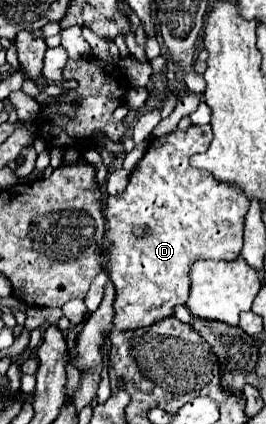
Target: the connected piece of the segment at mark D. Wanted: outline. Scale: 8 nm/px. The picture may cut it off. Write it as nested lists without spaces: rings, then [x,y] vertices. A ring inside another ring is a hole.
[[[191,125],[189,129],[185,131],[171,131],[169,135],[163,135],[163,137],[155,137],[151,143],[149,143],[149,149],[145,151],[143,159],[137,163],[137,167],[133,169],[133,173],[129,175],[129,183],[127,187],[115,195],[115,197],[107,197],[105,199],[105,207],[103,207],[103,215],[107,219],[107,231],[105,231],[105,237],[99,245],[99,257],[101,257],[101,269],[109,275],[109,279],[113,281],[115,285],[115,317],[113,317],[113,327],[117,331],[131,331],[131,329],[137,329],[137,327],[149,327],[161,319],[167,319],[167,317],[173,317],[175,313],[175,307],[185,303],[187,297],[189,297],[189,265],[197,259],[215,259],[215,260],[225,260],[233,261],[239,257],[241,253],[241,247],[243,247],[243,219],[245,219],[245,213],[249,209],[249,199],[241,193],[241,189],[237,189],[237,185],[229,185],[229,183],[221,183],[217,179],[213,179],[211,173],[205,173],[203,169],[195,169],[189,165],[189,157],[195,155],[195,153],[203,153],[205,149],[209,149],[211,145],[211,127],[209,125]],[[135,225],[139,227],[145,227],[145,235],[137,237],[133,233]]]

